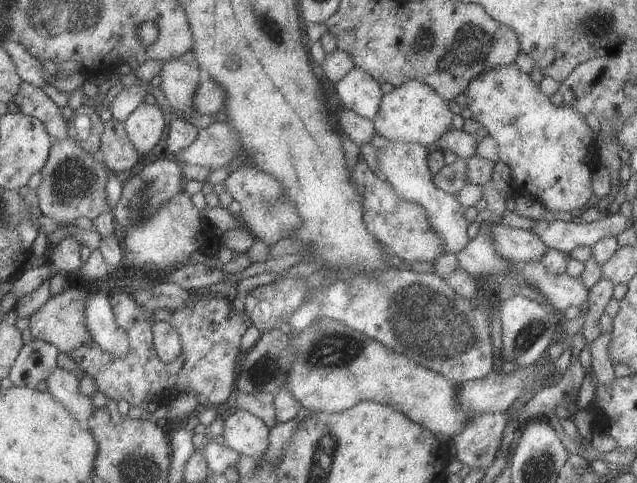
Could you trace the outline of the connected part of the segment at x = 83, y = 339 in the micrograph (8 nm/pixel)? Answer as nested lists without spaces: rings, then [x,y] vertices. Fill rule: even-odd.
[[[66,284],[62,292],[50,297],[46,300],[46,304],[42,305],[42,308],[38,308],[38,312],[34,312],[30,316],[29,329],[32,336],[56,345],[60,354],[63,356],[69,356],[74,348],[91,342],[92,336],[86,330],[86,322],[84,322],[86,296],[88,296],[88,293],[84,290]]]

